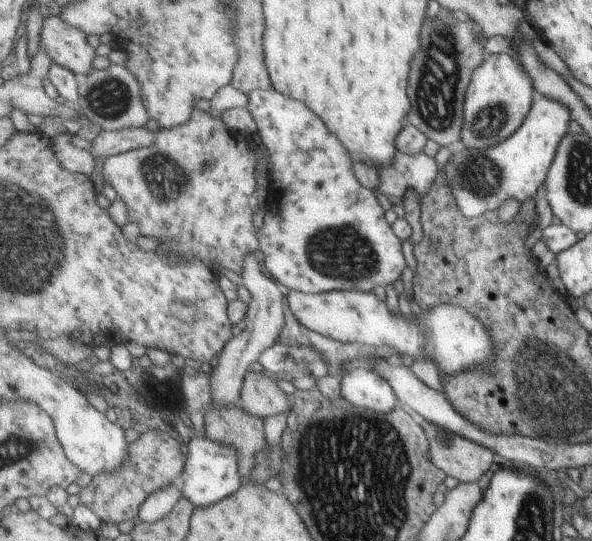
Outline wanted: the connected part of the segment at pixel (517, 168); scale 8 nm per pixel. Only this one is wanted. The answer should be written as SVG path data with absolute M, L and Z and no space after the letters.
M539 96L532 100L531 110L519 131L502 144L488 150L464 147L453 154L441 169L450 182L452 194L460 204L464 216L478 219L487 215L487 212L497 211L508 198L520 204L528 199L534 200L555 159L556 148L566 134L570 116L571 112L564 104Z

